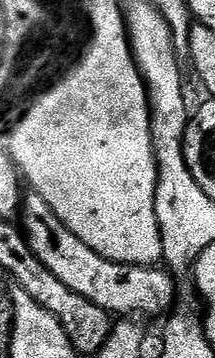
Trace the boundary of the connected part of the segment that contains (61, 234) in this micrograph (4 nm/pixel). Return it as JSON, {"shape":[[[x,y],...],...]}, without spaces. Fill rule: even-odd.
{"shape":[[[34,191],[26,194],[21,206],[22,217],[21,229],[33,255],[37,255],[37,259],[41,259],[41,263],[45,263],[45,267],[49,267],[49,271],[53,271],[53,275],[57,275],[57,279],[61,279],[61,283],[65,283],[65,287],[69,287],[69,291],[77,291],[77,295],[85,295],[85,299],[89,299],[89,303],[97,303],[97,307],[101,307],[106,313],[112,315],[144,313],[147,317],[155,317],[158,313],[166,314],[174,306],[177,300],[177,281],[166,268],[126,265],[120,261],[105,259],[97,251],[93,251],[93,247],[89,247],[77,235],[73,235],[73,231],[69,231],[66,223],[51,210],[49,203],[41,194]]]}

